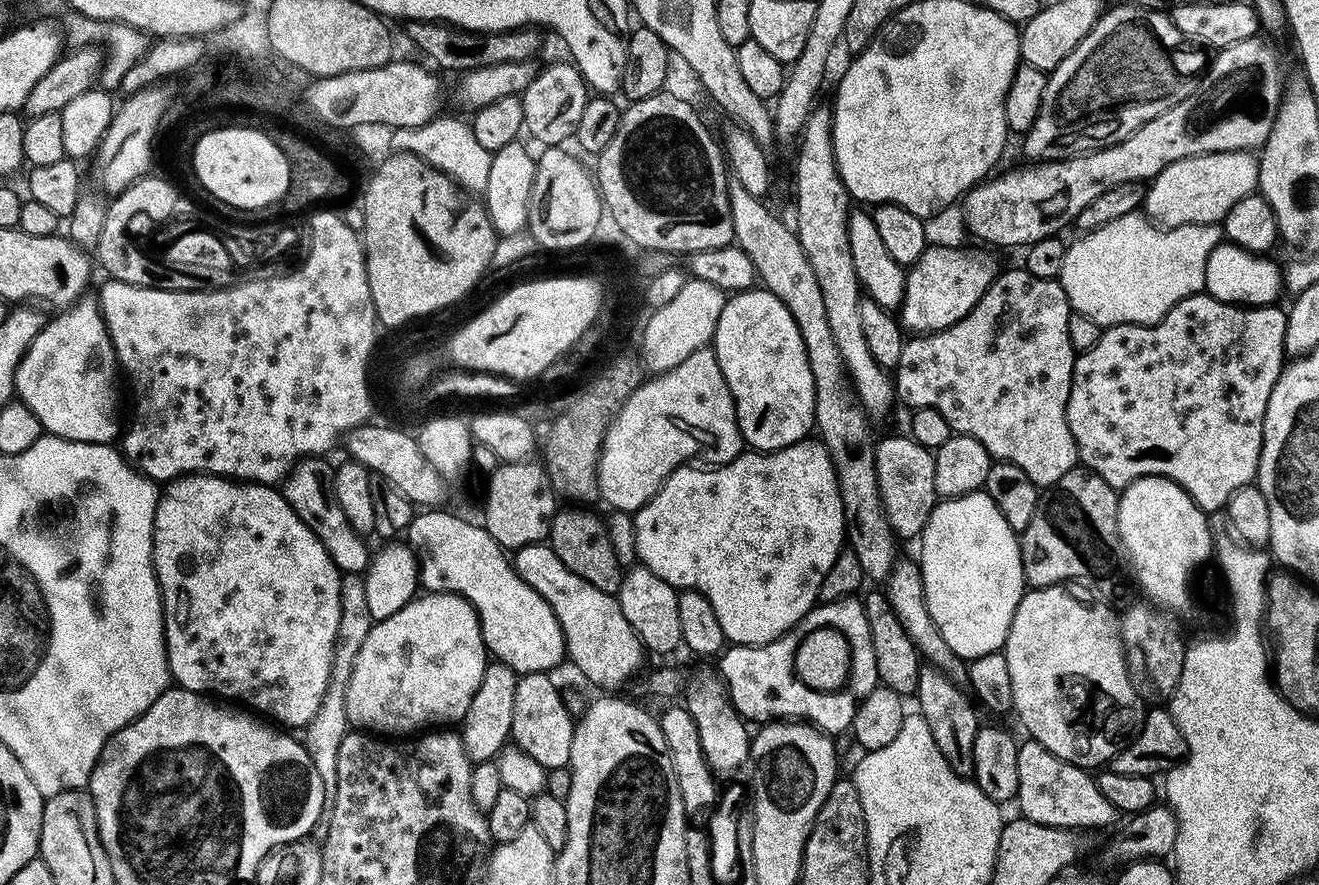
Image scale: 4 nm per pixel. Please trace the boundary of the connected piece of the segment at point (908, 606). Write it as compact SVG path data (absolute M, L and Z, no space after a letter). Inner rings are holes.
M897 559L892 573L886 581L886 595L894 614L898 614L898 622L906 630L906 634L914 642L917 652L931 667L942 670L956 684L961 686L969 683L969 665L950 646L946 646L946 638L938 630L934 618L930 618L930 610L926 606L926 594L924 593L924 575L920 573L919 563L915 559Z

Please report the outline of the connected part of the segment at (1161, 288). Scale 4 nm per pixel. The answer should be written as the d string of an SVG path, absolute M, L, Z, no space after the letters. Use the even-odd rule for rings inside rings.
M1135 211L1077 237L1068 244L1066 262L1062 262L1058 277L1066 290L1066 298L1072 303L1073 312L1086 314L1101 326L1158 324L1175 304L1197 295L1204 288L1206 262L1221 243L1222 228L1220 224L1183 224L1177 228L1165 228Z

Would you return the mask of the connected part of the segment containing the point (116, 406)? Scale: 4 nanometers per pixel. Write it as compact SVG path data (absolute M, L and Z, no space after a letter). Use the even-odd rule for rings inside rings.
M81 298L61 312L64 312L61 316L49 319L34 338L34 342L28 345L26 354L16 367L15 395L28 405L45 433L87 444L112 444L115 436L117 435L117 439L122 432L120 396L116 393L118 361L99 303L95 299Z

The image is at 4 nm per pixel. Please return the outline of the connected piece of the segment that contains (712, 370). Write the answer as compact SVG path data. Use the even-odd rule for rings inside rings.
M702 347L690 354L690 358L678 362L678 366L669 372L661 372L645 379L630 393L628 400L609 422L596 464L599 499L603 502L605 500L609 509L635 514L659 490L671 472L695 461L692 460L695 456L705 456L709 465L719 466L737 460L745 448L734 398L730 394L730 386L726 386L726 378L722 378L716 353L711 347Z

